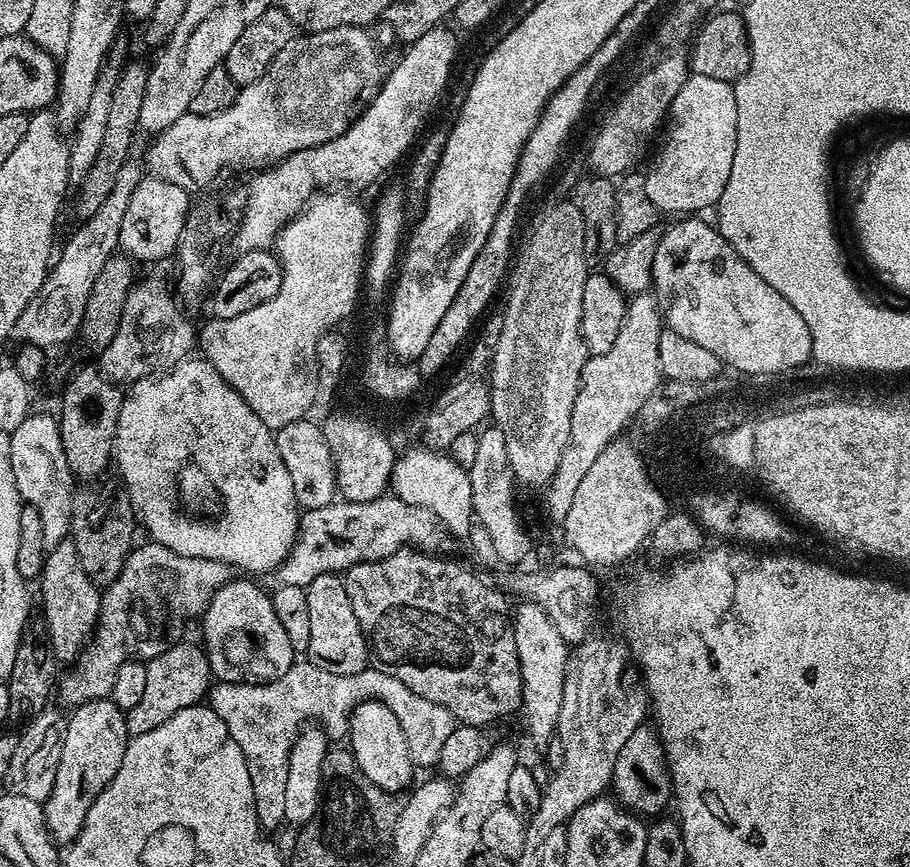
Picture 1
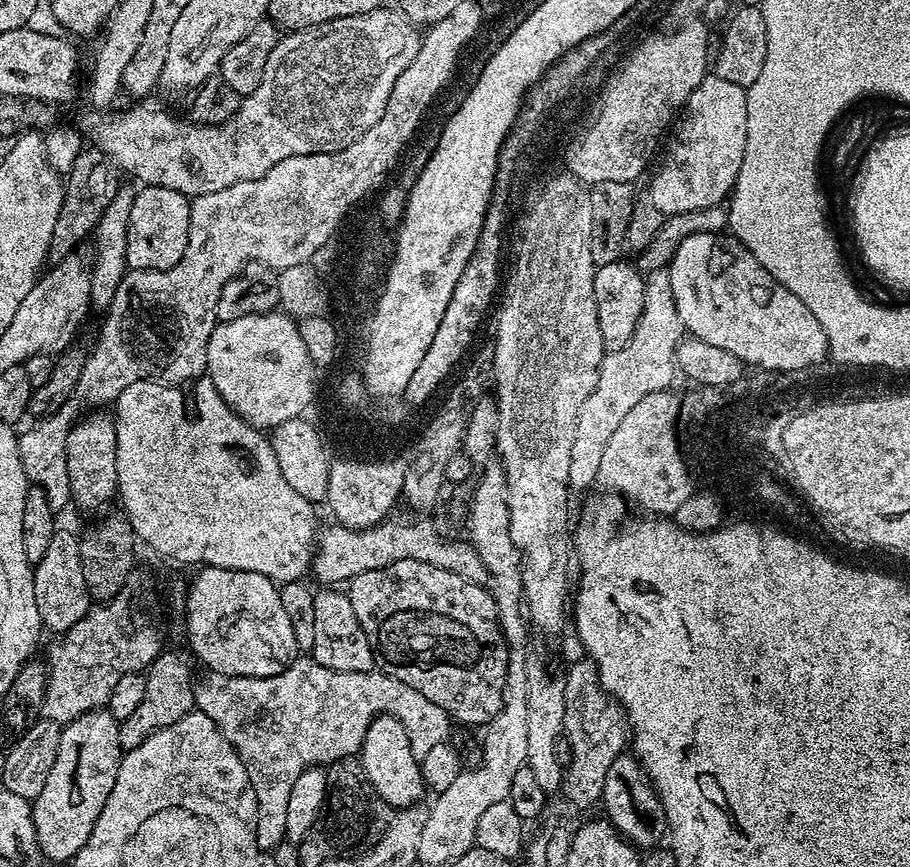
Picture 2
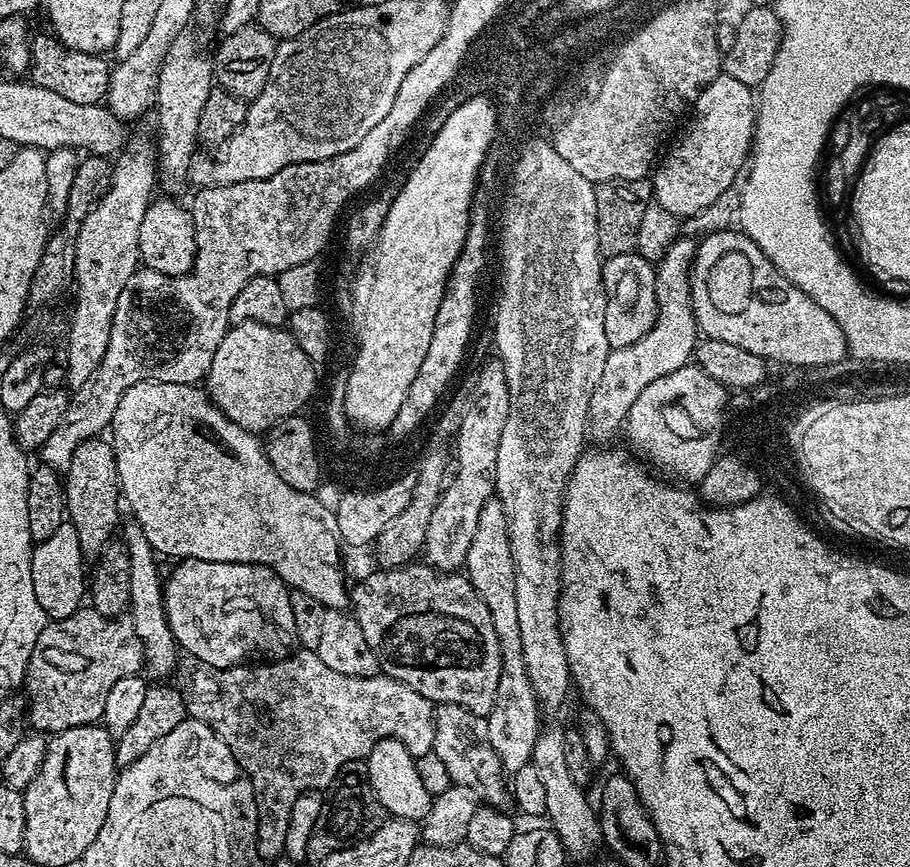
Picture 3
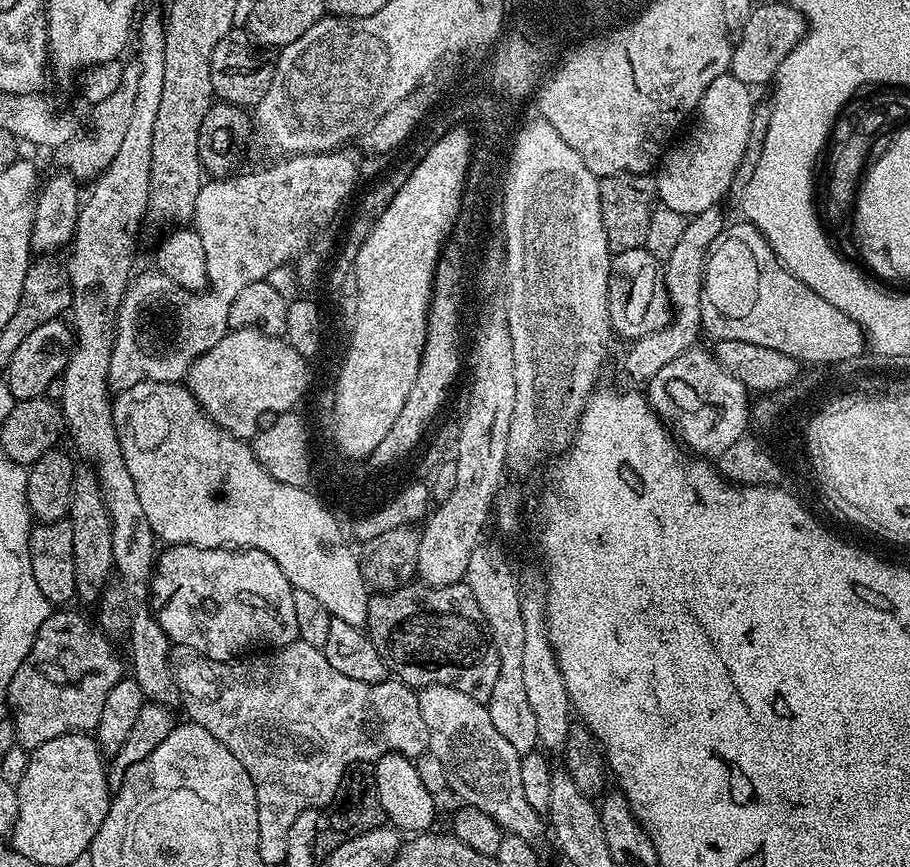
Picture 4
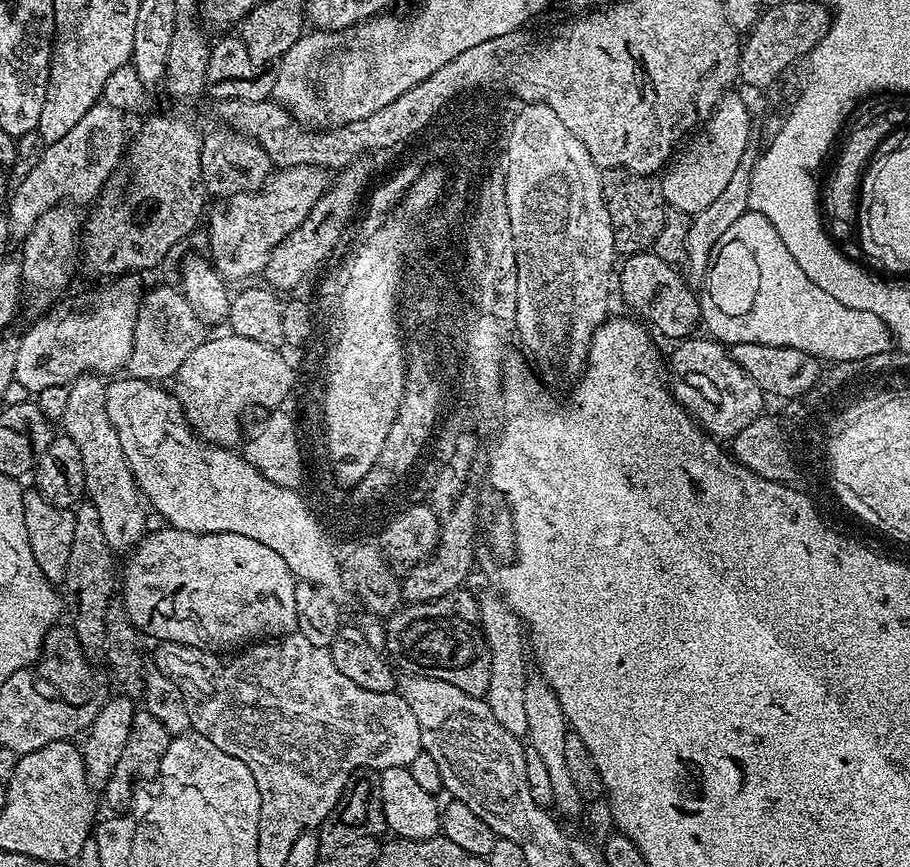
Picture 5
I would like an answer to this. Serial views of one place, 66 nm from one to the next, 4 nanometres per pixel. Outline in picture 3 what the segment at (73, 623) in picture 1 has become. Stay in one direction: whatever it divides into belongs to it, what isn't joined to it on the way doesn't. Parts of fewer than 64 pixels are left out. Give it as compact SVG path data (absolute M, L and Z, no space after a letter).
M65 522L50 534L50 538L39 541L32 549L30 578L34 578L34 598L42 606L48 620L61 620L74 614L86 600L86 557L78 546L78 530L71 522Z

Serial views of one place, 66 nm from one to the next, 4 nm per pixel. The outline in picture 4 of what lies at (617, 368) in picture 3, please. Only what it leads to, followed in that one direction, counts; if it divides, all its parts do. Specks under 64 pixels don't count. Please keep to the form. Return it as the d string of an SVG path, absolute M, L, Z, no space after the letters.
M714 207L691 217L686 230L682 230L682 239L674 245L674 250L670 250L662 271L664 285L672 303L672 320L662 330L640 337L629 347L632 349L628 352L628 372L634 379L641 382L651 380L654 374L658 374L658 370L662 370L662 366L666 366L666 362L674 362L678 354L687 352L699 341L696 339L702 336L700 295L704 281L704 263L714 238L718 238L718 234L722 234L726 227L726 219L724 220L720 211L719 207Z

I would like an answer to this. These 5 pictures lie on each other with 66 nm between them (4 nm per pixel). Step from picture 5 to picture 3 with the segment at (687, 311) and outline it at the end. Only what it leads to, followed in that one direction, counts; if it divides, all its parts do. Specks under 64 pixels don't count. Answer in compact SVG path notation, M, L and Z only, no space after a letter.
M635 250L607 257L600 273L606 294L606 342L609 349L630 346L642 338L656 321L656 270L653 261L642 258Z

